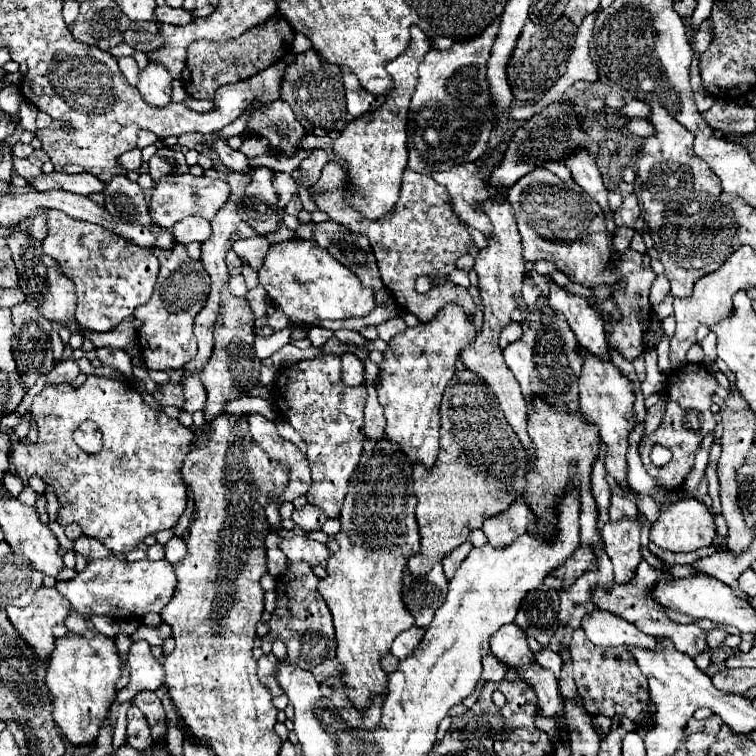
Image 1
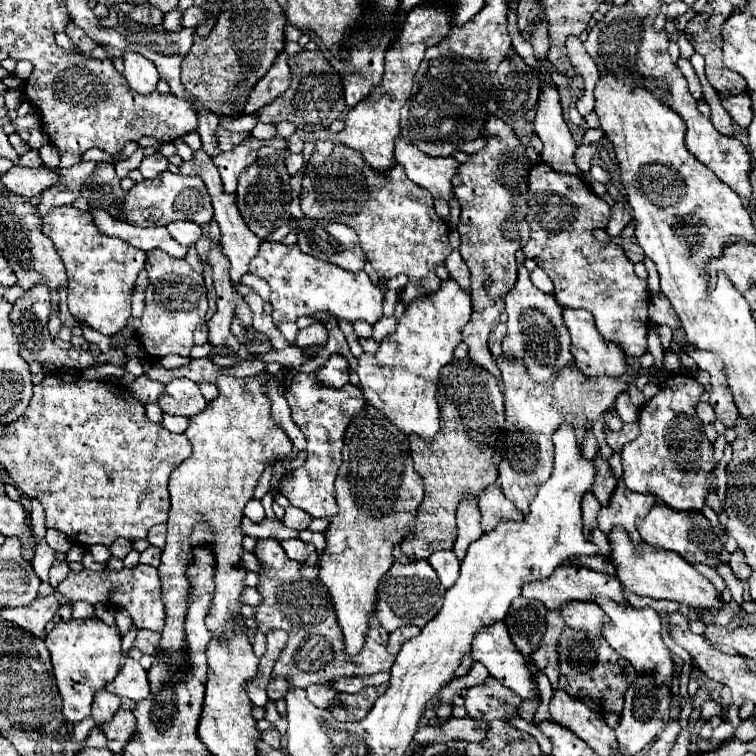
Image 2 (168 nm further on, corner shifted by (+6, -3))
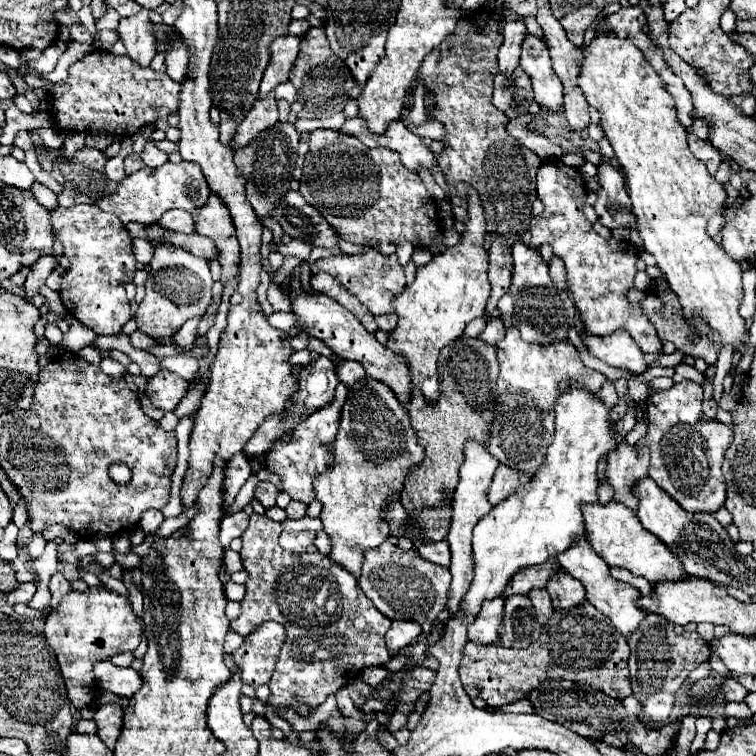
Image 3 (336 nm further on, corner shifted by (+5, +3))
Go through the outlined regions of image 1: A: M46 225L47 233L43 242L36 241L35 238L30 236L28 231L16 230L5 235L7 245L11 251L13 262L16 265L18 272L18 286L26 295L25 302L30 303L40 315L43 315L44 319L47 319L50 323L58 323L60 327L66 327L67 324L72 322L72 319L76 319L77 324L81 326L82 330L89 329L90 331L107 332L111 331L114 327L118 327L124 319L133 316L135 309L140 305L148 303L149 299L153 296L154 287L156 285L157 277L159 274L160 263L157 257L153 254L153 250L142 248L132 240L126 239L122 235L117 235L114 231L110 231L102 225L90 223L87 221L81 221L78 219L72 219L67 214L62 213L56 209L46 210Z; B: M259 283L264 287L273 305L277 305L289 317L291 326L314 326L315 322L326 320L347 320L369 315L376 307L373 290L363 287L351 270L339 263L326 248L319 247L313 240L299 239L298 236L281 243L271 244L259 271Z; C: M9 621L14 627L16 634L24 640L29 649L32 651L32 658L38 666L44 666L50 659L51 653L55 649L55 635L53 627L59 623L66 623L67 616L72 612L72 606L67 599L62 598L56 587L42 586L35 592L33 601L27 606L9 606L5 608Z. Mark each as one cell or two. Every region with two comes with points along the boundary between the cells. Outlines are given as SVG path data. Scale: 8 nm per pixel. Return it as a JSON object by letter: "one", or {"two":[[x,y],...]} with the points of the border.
{"A":{"two":[[42,242],[42,250],[56,262],[63,274],[73,284],[75,289],[74,317]]},"B":"one","C":"one"}

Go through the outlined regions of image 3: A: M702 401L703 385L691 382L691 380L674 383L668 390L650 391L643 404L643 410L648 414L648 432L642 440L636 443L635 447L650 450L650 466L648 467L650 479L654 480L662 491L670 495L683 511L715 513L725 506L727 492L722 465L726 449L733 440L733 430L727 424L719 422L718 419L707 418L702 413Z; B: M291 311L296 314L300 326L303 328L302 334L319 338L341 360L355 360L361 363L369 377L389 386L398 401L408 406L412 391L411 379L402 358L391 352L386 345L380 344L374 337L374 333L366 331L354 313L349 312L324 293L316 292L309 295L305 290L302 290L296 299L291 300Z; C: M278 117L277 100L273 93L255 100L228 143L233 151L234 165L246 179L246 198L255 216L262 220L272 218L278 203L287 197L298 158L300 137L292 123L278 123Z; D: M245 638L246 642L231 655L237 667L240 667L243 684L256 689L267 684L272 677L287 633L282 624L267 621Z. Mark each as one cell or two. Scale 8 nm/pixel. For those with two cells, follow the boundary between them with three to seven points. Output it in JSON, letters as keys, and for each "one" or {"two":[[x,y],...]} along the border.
{"A":"one","B":"one","C":{"two":[[277,123],[264,128],[248,143],[233,151]]},"D":"one"}

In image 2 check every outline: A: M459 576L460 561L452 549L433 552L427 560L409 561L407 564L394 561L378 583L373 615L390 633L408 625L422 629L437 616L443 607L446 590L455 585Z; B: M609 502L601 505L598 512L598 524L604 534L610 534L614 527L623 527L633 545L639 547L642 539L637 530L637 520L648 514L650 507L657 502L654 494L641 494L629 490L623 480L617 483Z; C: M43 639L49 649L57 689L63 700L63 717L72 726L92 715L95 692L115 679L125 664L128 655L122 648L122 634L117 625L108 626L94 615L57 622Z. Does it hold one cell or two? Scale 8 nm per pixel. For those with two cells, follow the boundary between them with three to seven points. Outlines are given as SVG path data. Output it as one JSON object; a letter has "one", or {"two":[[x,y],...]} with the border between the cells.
{"A":{"two":[[428,560],[440,583],[446,589]]},"B":"one","C":"one"}

